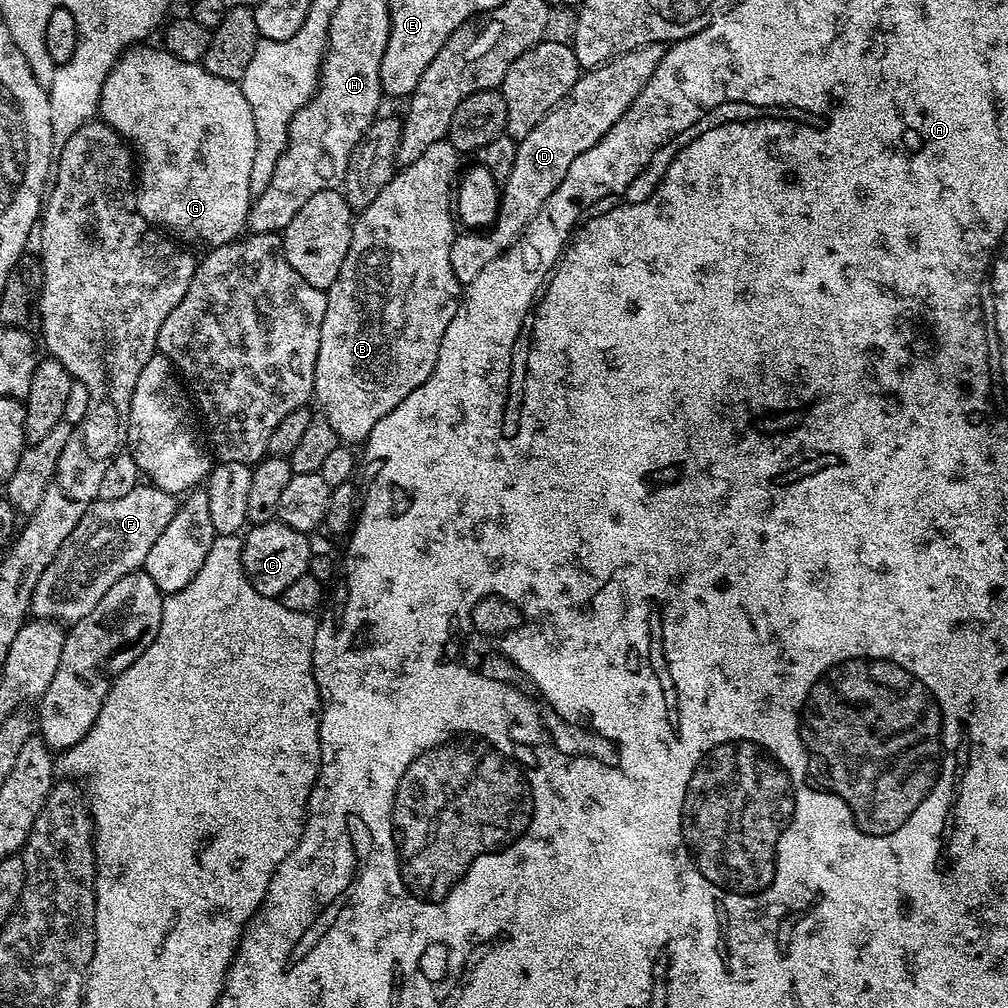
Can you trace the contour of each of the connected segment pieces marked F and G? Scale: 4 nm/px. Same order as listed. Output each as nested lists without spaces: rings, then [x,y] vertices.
[[[148,482],[137,484],[136,488],[123,498],[97,500],[90,506],[90,510],[86,510],[86,514],[82,514],[78,526],[70,530],[70,538],[62,542],[54,562],[46,566],[46,574],[38,578],[38,586],[34,586],[32,595],[31,615],[37,620],[54,620],[68,626],[86,618],[86,614],[90,614],[90,610],[94,610],[98,602],[102,602],[102,594],[106,594],[106,590],[110,590],[110,586],[114,586],[118,578],[143,569],[146,554],[150,554],[150,546],[154,546],[154,542],[158,542],[162,535],[162,530],[170,526],[170,518],[174,518],[177,507],[178,500],[173,493],[153,488]]]
[[[148,46],[129,48],[120,57],[119,62],[113,66],[102,86],[102,98],[98,113],[99,119],[110,125],[124,139],[124,143],[131,147],[135,159],[138,161],[136,210],[142,214],[145,222],[171,234],[177,241],[183,242],[185,245],[201,244],[204,250],[211,250],[220,248],[223,244],[230,244],[245,231],[248,212],[254,201],[254,194],[250,190],[250,169],[254,167],[256,131],[254,130],[254,114],[250,110],[250,102],[246,102],[246,94],[237,81],[218,78],[218,74],[210,74],[210,70],[206,70],[203,63],[182,62],[182,58],[174,58],[167,50],[161,50],[159,47],[157,47],[158,49],[144,47]]]

